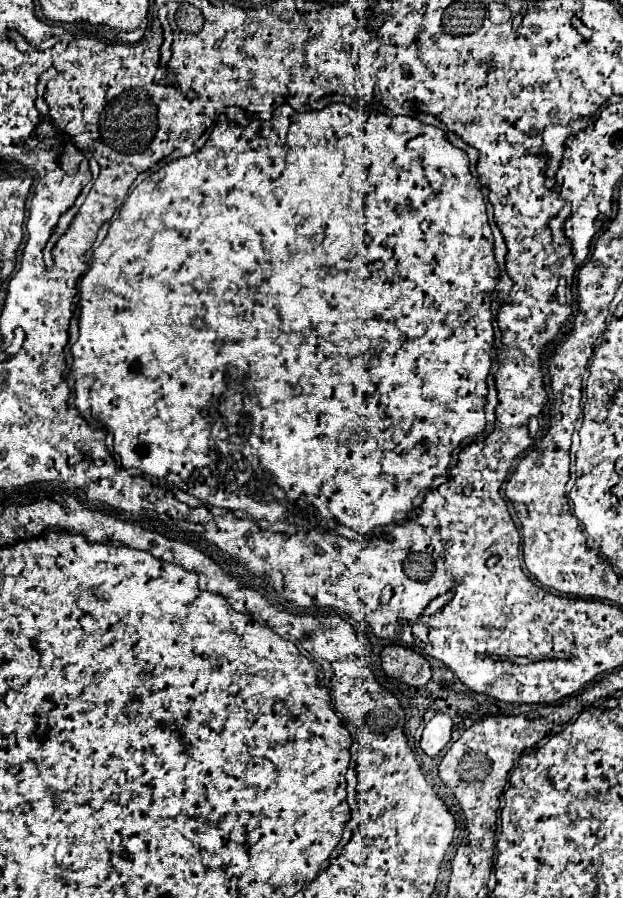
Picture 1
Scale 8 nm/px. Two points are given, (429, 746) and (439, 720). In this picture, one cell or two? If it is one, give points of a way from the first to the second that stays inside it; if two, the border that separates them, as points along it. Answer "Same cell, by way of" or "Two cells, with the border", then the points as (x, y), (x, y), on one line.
Same cell, by way of (435, 733)

